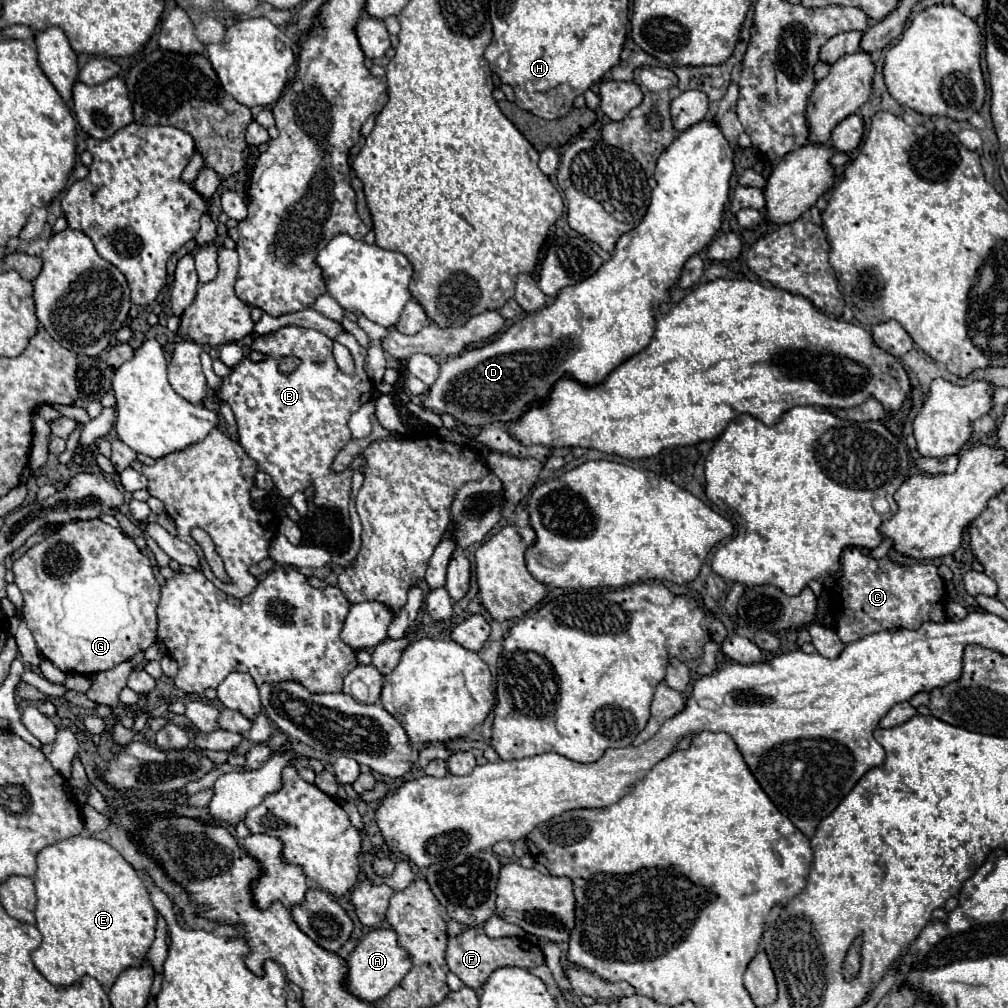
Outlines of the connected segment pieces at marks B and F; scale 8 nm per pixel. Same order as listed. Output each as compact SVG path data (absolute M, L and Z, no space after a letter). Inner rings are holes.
M284 326L272 334L256 336L252 348L264 354L266 360L250 362L244 358L240 366L234 366L232 374L224 378L218 396L230 404L236 416L242 448L256 460L258 470L272 476L278 492L284 498L292 498L294 492L304 490L312 482L316 490L314 504L338 510L348 526L352 470L334 474L330 464L350 440L348 418L374 396L374 384L362 368L366 350L356 338L350 332L342 332L336 342L350 350L356 366L354 374L344 374L338 368L332 354L334 340L318 330ZM282 356L300 358L300 366L290 376L278 372L278 360Z
M468 928L456 938L448 938L446 948L446 964L448 968L472 990L480 990L486 978L502 966L518 966L518 968L536 968L544 964L542 950L532 944L528 938L488 938L480 928Z

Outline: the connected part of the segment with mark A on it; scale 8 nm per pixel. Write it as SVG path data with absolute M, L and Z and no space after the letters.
M374 928L358 942L354 952L350 954L348 968L350 968L348 980L346 980L348 990L366 1002L376 1002L376 1000L384 998L392 988L396 988L404 980L404 976L412 968L412 958L398 944L398 936L392 928L388 928L388 930Z

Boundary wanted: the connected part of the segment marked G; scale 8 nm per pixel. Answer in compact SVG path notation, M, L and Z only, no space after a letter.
M100 520L64 524L14 560L12 572L16 576L14 584L24 598L22 616L36 638L38 650L66 674L96 674L110 670L156 642L160 586L152 574L150 560L120 528L112 528Z

